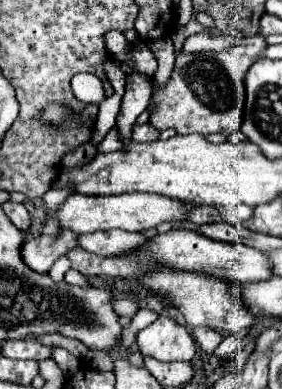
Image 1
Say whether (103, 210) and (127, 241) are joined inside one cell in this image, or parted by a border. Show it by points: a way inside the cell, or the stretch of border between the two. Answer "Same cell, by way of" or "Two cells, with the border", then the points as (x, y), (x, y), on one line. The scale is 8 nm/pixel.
Two cells, with the border (77, 235), (93, 234), (97, 231), (108, 231), (113, 229), (127, 230), (128, 232), (140, 233)

